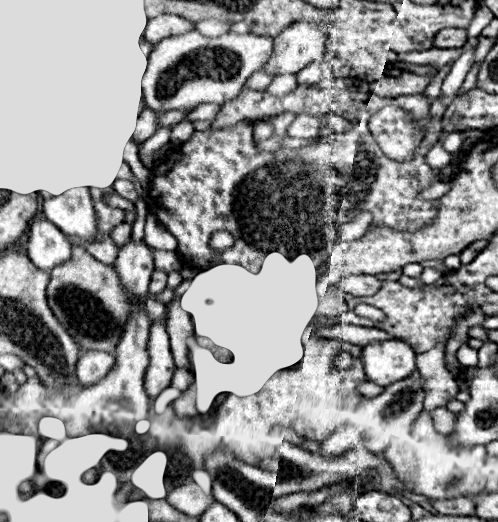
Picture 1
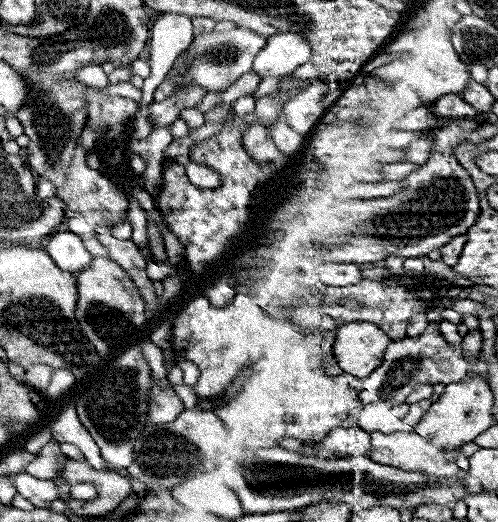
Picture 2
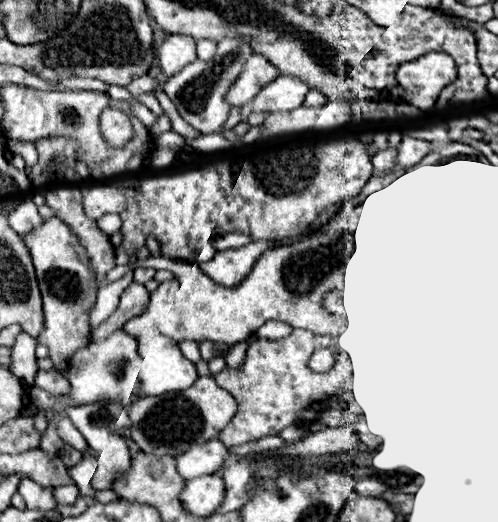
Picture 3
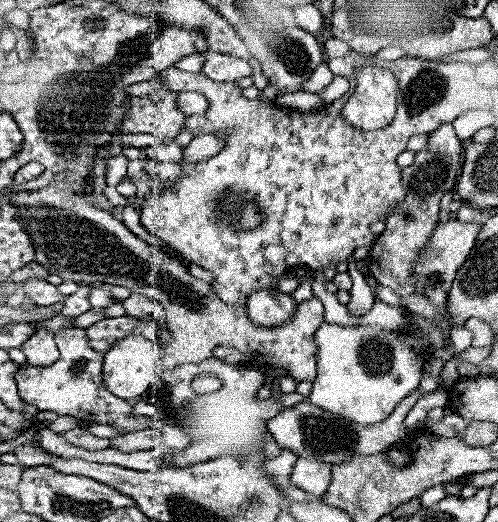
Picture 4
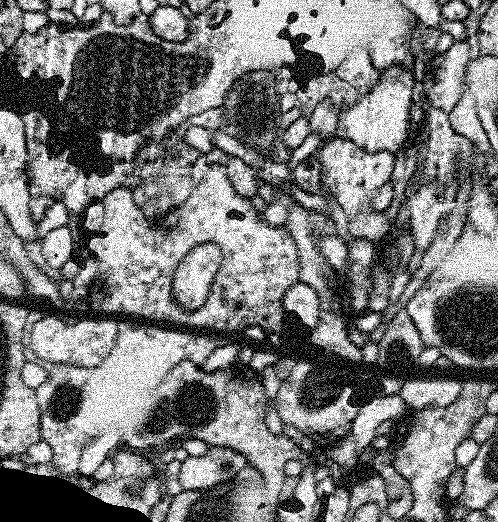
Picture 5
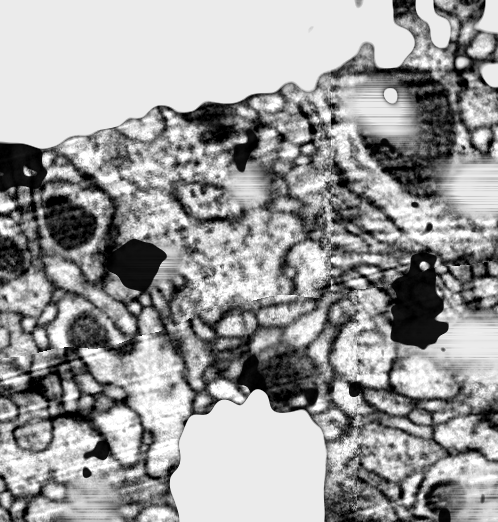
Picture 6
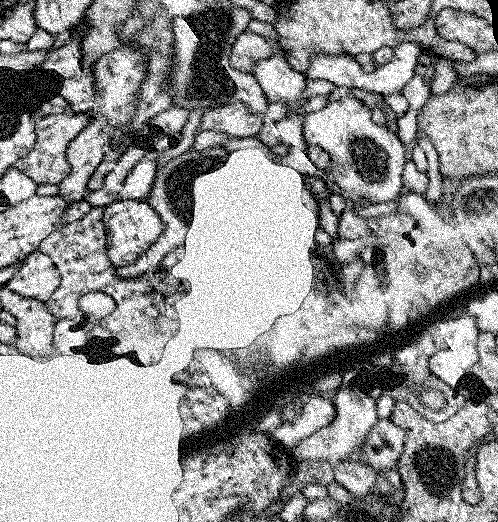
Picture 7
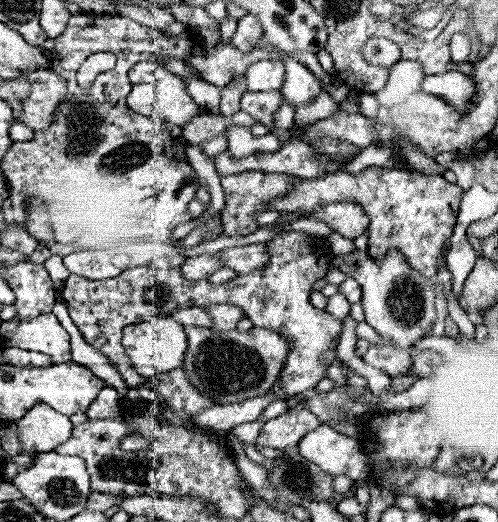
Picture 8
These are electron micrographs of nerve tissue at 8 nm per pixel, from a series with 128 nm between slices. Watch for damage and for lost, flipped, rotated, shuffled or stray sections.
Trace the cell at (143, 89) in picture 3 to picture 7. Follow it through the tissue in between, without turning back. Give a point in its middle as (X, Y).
(385, 442)

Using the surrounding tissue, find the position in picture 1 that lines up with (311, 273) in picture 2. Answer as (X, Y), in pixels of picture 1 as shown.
(338, 291)

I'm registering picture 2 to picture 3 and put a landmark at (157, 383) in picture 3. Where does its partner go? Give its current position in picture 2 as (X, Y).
(149, 412)

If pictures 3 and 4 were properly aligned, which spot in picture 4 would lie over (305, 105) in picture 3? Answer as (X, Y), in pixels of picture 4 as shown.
(190, 70)

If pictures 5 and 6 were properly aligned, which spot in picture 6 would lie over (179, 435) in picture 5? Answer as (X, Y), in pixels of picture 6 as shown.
(42, 211)

